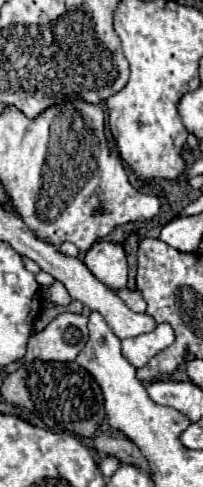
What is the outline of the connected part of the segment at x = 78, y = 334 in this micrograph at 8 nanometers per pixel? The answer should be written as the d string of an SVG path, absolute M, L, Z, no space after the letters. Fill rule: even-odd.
M58 314L28 342L28 354L40 360L72 362L88 342L88 314Z

